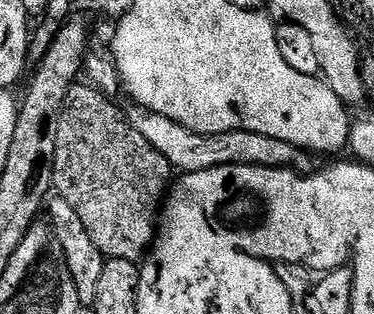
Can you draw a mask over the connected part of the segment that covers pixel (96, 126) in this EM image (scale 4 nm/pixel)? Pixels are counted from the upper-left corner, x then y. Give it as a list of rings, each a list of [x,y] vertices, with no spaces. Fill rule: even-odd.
[[[76,82],[69,88],[68,95],[64,100],[64,107],[61,110],[60,122],[56,126],[53,191],[56,193],[57,199],[68,202],[68,206],[72,206],[72,210],[76,210],[76,215],[80,218],[80,222],[84,222],[84,230],[88,230],[88,238],[92,238],[92,242],[96,242],[96,246],[101,250],[103,257],[112,260],[132,260],[138,262],[143,259],[144,253],[154,243],[156,221],[159,219],[160,209],[164,204],[164,197],[172,184],[172,169],[168,158],[164,158],[164,154],[160,154],[160,150],[156,150],[156,146],[152,146],[152,142],[148,142],[148,138],[144,138],[133,128],[127,115],[124,112],[121,113],[114,103],[116,102],[111,97],[106,96],[90,84]]]

